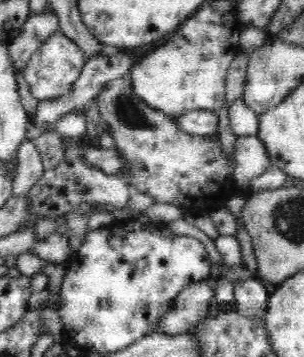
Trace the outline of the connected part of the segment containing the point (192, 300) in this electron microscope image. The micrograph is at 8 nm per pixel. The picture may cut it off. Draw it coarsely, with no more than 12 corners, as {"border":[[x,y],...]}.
{"border":[[217,279],[191,283],[157,333],[187,334],[209,315]]}

